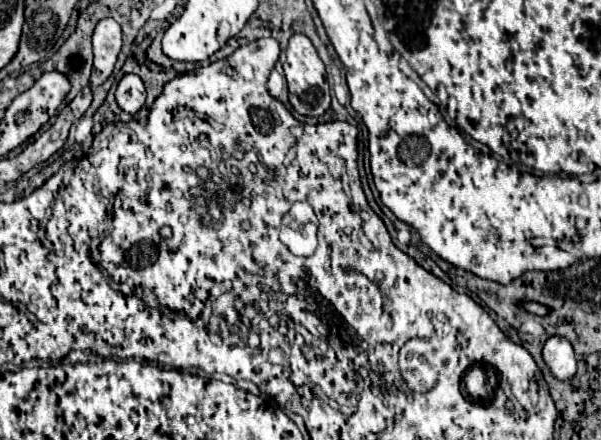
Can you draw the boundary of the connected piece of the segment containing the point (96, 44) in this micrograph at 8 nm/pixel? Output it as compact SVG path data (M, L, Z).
M103 18L93 32L93 72L94 81L102 84L111 76L117 56L123 46L121 26L113 18Z

